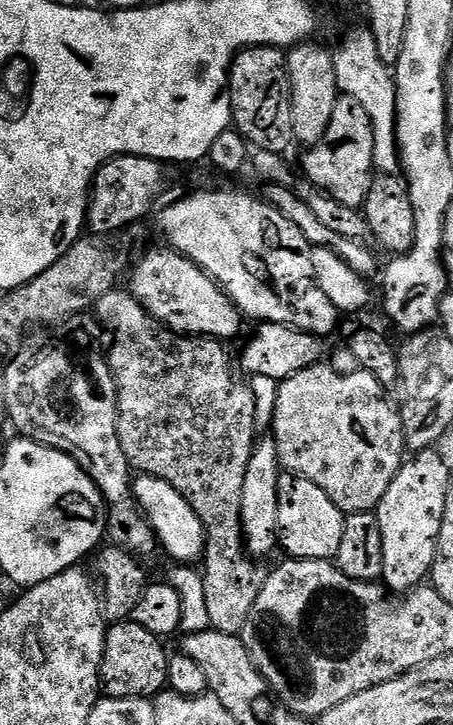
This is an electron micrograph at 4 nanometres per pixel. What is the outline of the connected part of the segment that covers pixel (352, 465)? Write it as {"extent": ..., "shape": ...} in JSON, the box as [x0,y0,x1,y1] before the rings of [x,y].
{"extent":[270,362,406,514],"shape":[[[321,362],[279,381],[270,429],[278,448],[281,469],[326,490],[326,494],[330,494],[330,502],[345,514],[375,510],[406,459],[404,427],[393,401],[392,404],[388,401],[389,393],[374,374],[355,371],[335,372],[328,362]]]}

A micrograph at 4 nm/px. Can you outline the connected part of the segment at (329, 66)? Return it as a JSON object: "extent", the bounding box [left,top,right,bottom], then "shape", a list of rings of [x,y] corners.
{"extent":[287,42,338,146],"shape":[[[301,42],[287,53],[288,86],[292,90],[292,138],[297,145],[311,146],[326,134],[326,126],[330,126],[330,114],[334,114],[334,106],[338,99],[336,75],[334,74],[333,53],[327,52],[316,42]]]}

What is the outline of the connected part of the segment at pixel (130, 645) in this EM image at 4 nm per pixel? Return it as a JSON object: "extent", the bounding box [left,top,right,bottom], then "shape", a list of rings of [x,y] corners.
{"extent":[100,618,170,698],"shape":[[[130,618],[123,622],[116,622],[106,631],[106,646],[100,667],[100,687],[107,698],[155,698],[165,691],[168,683],[168,661],[170,652],[164,649],[165,641],[161,637],[150,634],[150,630],[143,629]]]}

